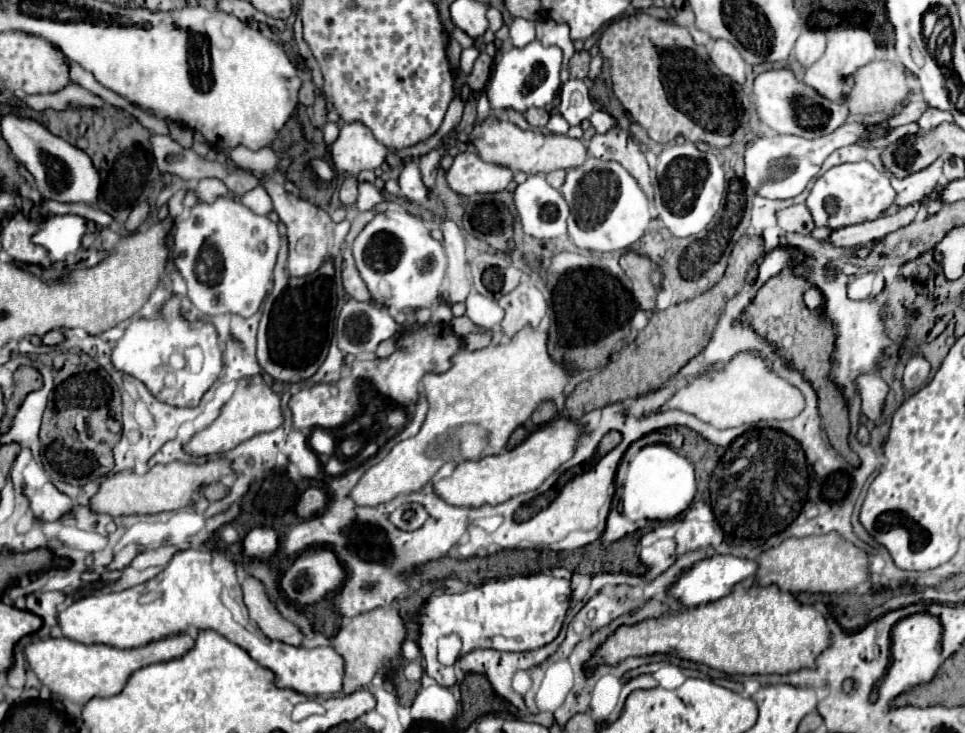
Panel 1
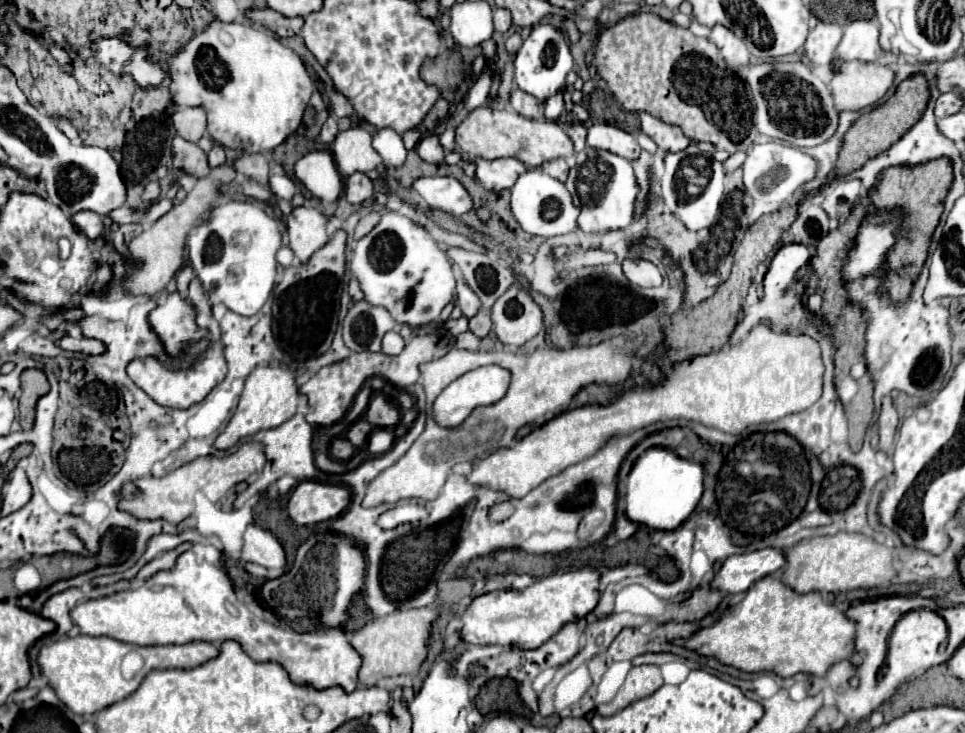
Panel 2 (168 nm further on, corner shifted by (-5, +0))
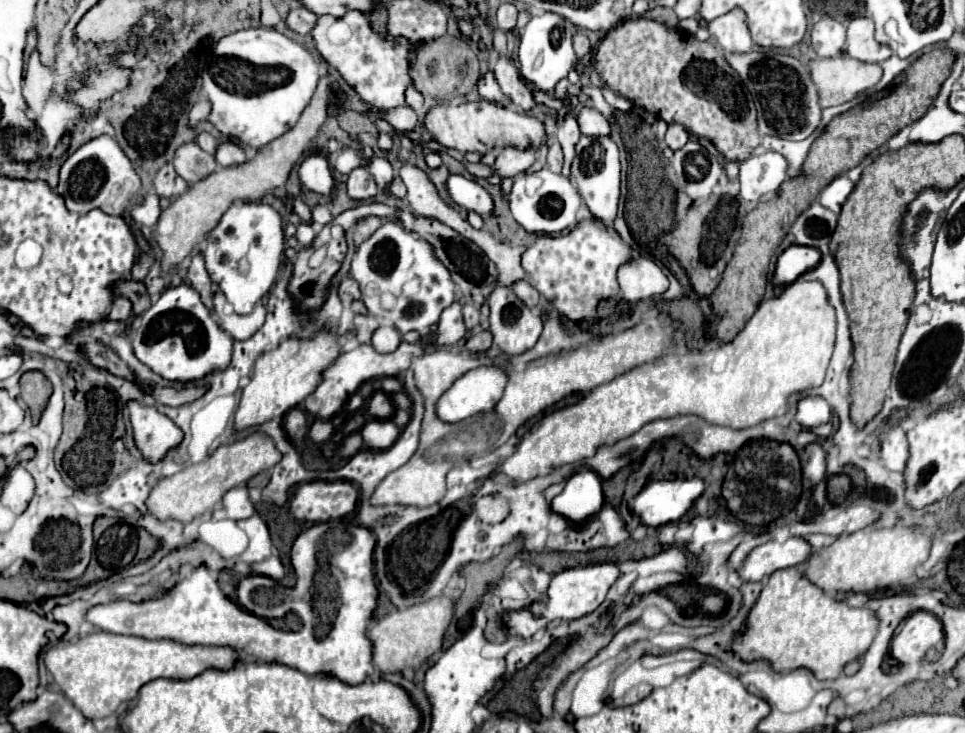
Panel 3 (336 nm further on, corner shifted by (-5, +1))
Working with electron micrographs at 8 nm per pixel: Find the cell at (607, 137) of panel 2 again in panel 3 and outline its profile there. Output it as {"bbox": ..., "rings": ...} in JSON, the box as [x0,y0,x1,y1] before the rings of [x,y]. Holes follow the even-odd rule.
{"bbox":[578,109,610,137],"rings":[[[582,109],[578,115],[578,125],[582,135],[590,135],[590,137],[602,137],[602,135],[610,135],[610,123],[606,121],[604,115],[600,115],[600,111],[596,109]]]}

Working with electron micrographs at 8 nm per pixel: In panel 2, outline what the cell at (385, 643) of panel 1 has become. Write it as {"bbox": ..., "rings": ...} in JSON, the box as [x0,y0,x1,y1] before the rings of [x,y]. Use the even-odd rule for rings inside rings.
{"bbox":[350,606,440,686],"rings":[[[432,606],[394,612],[386,618],[374,618],[360,632],[356,632],[350,638],[350,644],[360,652],[364,660],[360,668],[360,682],[366,686],[374,686],[384,676],[398,676],[398,674],[414,676],[428,654],[430,628],[432,628],[432,622],[438,618],[438,614],[440,614],[438,608],[432,608]]]}

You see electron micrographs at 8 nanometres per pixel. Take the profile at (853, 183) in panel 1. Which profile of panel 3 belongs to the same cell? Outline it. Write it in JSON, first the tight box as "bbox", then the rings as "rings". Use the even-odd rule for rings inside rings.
{"bbox":[818,175,854,213],"rings":[[[840,175],[840,177],[836,177],[836,179],[820,193],[818,201],[820,201],[824,207],[828,207],[830,211],[840,213],[840,207],[842,207],[842,203],[848,199],[848,195],[852,193],[852,189],[854,189],[854,183],[852,183],[846,175]]]}

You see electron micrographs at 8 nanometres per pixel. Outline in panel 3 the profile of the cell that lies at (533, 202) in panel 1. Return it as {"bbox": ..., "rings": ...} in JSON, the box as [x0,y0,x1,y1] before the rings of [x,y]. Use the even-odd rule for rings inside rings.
{"bbox":[508,167,582,235],"rings":[[[546,167],[534,173],[518,175],[518,179],[514,179],[508,201],[516,223],[520,223],[528,233],[542,233],[542,235],[562,233],[564,229],[576,225],[582,205],[582,199],[578,191],[572,187],[572,183],[564,175],[552,173]]]}

